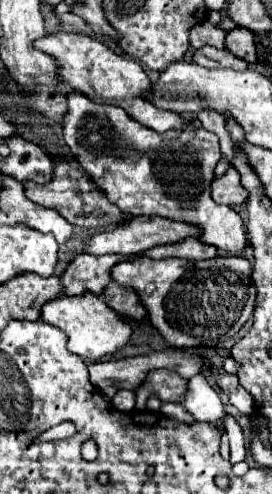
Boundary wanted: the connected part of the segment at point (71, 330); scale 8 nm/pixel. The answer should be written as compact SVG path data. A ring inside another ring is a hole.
M82 294L82 296L62 296L54 302L46 302L42 306L42 322L48 322L52 326L58 326L68 336L68 350L72 354L82 356L88 362L98 360L104 354L116 352L120 346L124 346L130 338L130 324L110 310L102 296L96 294Z

